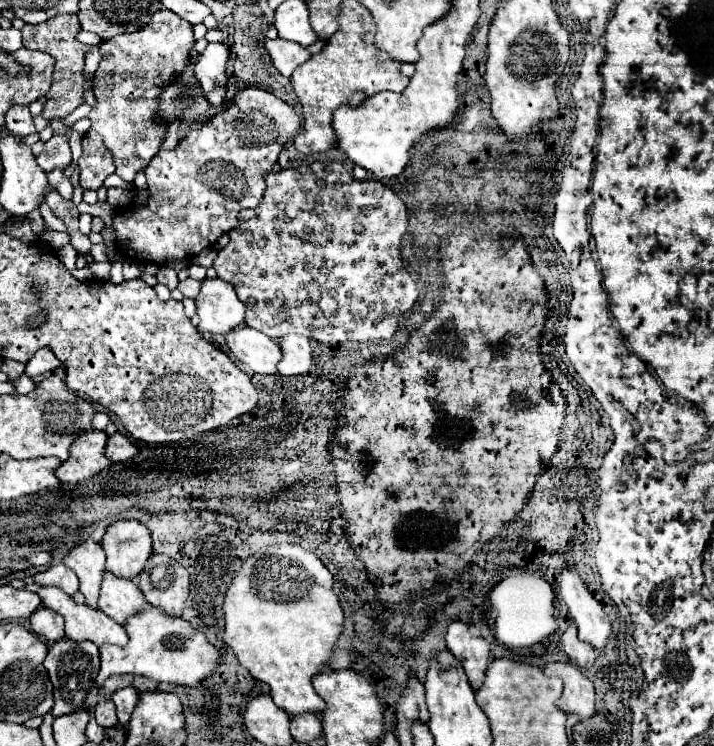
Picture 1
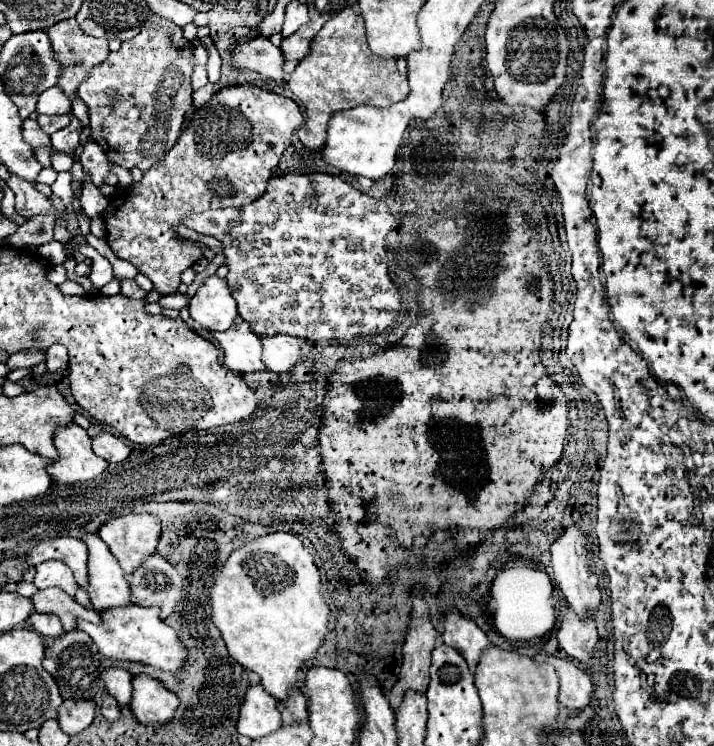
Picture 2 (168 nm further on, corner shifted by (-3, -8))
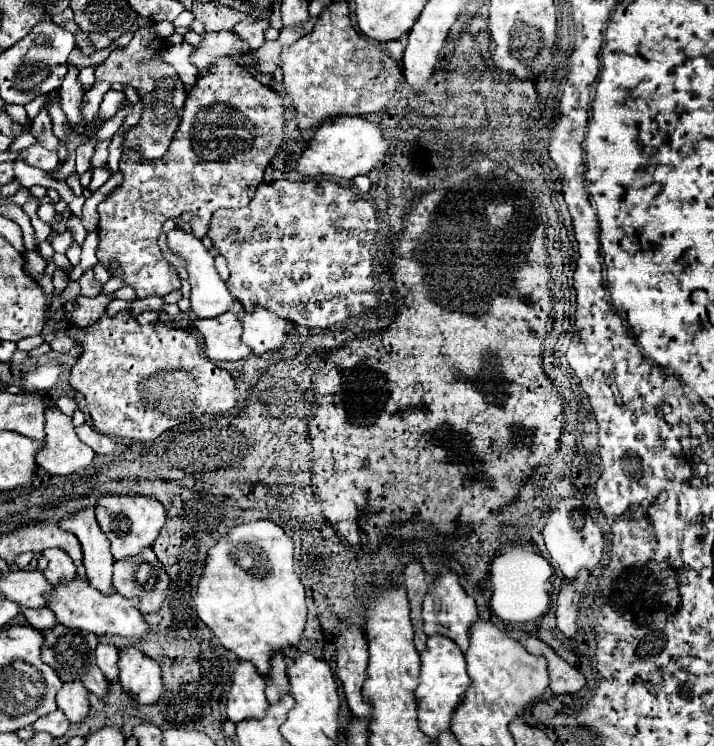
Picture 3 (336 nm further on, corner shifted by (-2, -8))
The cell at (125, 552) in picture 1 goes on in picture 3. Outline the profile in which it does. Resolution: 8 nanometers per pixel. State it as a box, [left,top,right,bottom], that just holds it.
[97,495,165,559]

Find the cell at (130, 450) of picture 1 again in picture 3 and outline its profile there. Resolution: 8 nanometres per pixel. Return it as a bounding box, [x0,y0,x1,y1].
[75,423,115,455]

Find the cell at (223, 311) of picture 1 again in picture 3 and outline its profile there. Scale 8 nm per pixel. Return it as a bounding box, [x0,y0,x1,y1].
[167,229,233,317]

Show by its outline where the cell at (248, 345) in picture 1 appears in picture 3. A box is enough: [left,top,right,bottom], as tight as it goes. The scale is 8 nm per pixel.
[193,311,251,361]

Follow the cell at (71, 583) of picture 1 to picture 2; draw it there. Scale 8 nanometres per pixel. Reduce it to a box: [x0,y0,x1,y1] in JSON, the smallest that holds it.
[34,561,78,595]

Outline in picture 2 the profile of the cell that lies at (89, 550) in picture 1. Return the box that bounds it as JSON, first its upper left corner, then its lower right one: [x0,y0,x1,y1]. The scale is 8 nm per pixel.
[28,537,88,591]

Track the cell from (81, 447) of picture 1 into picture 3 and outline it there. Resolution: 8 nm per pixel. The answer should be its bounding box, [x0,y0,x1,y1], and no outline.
[35,407,95,475]

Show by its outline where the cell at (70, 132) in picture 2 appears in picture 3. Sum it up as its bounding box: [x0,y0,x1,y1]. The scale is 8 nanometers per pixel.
[61,65,85,127]

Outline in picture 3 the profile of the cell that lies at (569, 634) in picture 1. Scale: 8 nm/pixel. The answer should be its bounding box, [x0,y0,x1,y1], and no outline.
[557,581,577,637]

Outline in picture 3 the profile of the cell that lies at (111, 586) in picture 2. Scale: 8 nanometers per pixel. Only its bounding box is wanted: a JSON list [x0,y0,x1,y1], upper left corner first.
[59,509,113,593]

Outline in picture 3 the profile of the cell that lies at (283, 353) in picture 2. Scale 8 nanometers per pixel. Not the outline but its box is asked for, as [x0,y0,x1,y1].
[237,309,289,355]

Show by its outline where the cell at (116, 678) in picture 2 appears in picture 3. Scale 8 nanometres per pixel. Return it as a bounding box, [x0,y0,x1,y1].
[95,643,119,683]

